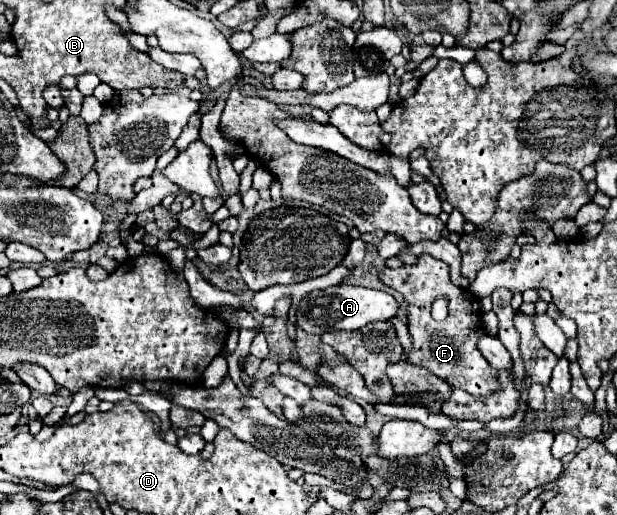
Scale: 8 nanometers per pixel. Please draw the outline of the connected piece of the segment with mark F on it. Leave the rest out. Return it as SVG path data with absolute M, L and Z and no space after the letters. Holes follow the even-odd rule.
M421 254L415 264L403 264L395 270L385 268L379 274L379 280L395 292L401 292L407 300L407 324L409 336L413 340L413 348L407 354L409 364L421 366L441 380L449 382L451 386L461 388L473 396L487 396L499 390L499 372L489 366L489 362L477 348L477 340L487 334L481 318L483 312L479 298L451 282L449 266L445 262L435 260L429 254ZM439 296L447 298L449 308L449 314L443 322L435 322L431 318L431 304Z

